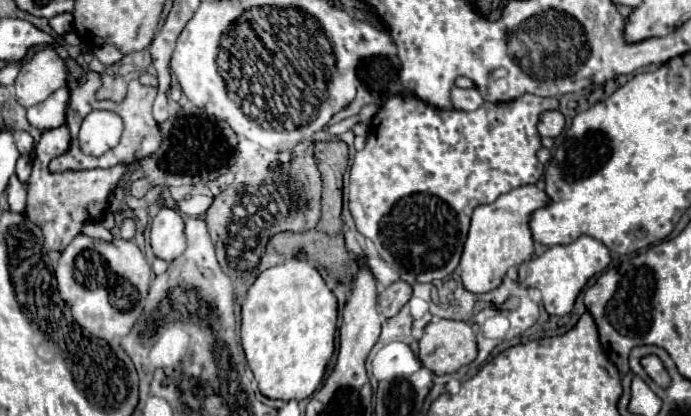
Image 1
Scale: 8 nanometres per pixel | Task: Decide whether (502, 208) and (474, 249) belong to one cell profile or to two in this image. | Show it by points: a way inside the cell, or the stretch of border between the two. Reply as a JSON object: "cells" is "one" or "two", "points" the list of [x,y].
{"cells":"one","points":[[491,229]]}

